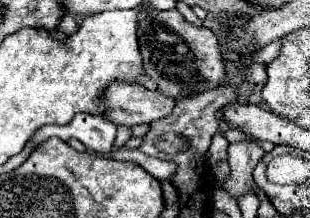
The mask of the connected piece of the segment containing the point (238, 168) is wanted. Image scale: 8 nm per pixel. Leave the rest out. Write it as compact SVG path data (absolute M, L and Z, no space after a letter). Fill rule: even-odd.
M243 140L237 144L229 144L229 166L231 166L231 178L223 184L219 184L223 190L227 190L233 198L249 192L253 186L253 168L257 162L263 158L265 150L253 142L253 140Z

